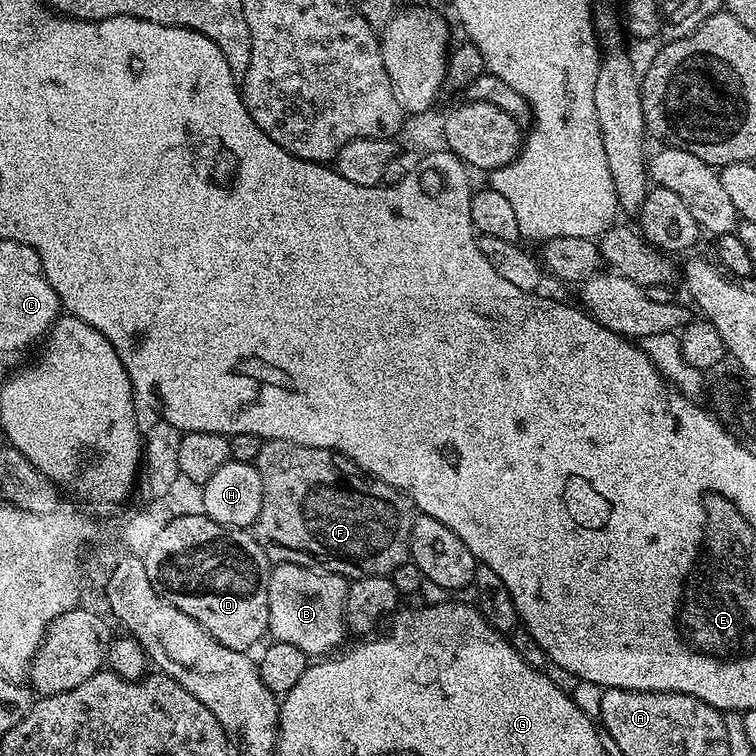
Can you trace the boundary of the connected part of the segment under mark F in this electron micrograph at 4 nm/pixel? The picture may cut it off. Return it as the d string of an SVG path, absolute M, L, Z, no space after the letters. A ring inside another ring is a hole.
M266 440L262 450L258 450L255 465L258 474L262 474L262 510L254 525L254 535L269 561L337 572L352 580L363 576L391 577L398 566L409 563L410 530L417 513L405 492L361 472L355 462L330 448Z

